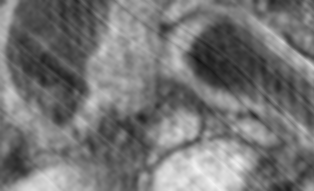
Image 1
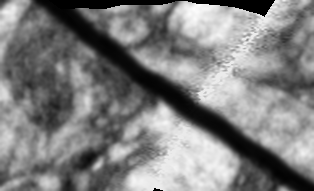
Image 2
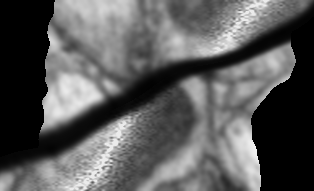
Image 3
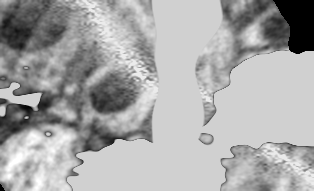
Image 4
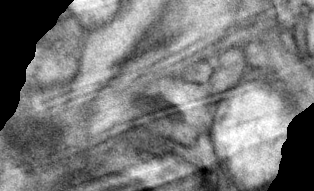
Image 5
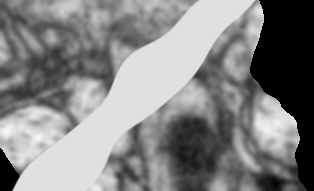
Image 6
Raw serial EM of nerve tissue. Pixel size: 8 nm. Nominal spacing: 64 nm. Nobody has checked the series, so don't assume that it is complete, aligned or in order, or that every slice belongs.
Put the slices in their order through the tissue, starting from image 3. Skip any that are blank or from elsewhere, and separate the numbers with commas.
3, 1, 6, 2, 5, 4

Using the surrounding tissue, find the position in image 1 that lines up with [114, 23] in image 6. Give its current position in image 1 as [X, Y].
[126, 63]

